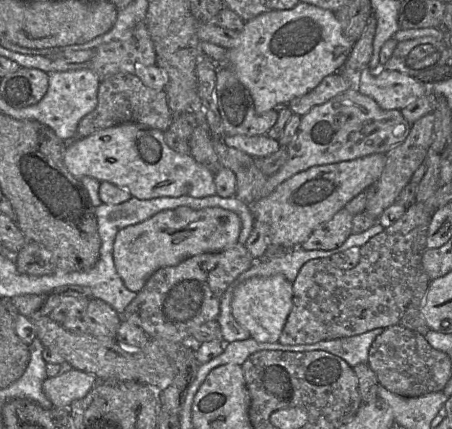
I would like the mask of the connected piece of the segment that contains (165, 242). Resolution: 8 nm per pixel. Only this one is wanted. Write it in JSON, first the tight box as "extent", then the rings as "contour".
{"extent":[112,206,240,294],"contour":[[[183,206],[165,210],[118,231],[112,249],[114,265],[125,287],[138,294],[158,269],[176,266],[199,254],[226,250],[238,243],[240,230],[239,216],[222,208],[193,210]]]}

